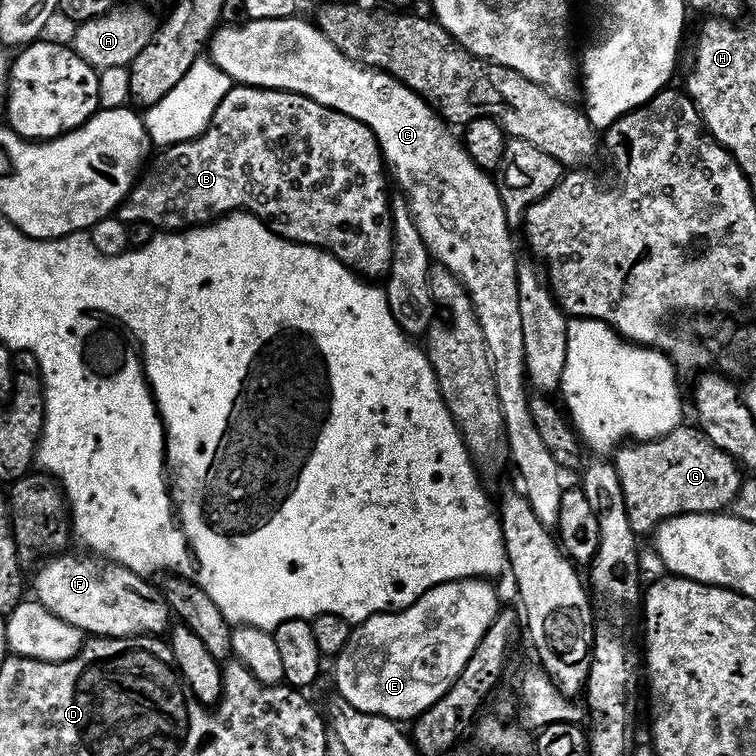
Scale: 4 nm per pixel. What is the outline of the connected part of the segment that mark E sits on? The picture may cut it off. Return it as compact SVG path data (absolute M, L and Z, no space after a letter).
M484 578L442 582L426 590L426 594L419 596L410 606L394 612L379 612L355 625L346 646L334 658L335 691L343 700L350 702L350 706L366 714L378 714L397 722L415 721L450 690L458 674L462 674L466 662L470 662L474 646L482 642L482 634L490 630L490 622L494 622L500 613L502 601L488 584L491 583Z

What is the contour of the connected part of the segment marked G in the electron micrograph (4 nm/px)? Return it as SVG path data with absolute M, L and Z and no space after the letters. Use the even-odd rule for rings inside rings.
M696 426L675 428L670 430L670 434L659 436L656 440L625 443L615 449L614 463L622 482L630 526L637 534L651 533L657 524L684 512L719 512L727 509L727 504L729 507L735 501L742 487L741 465L737 464L733 456L726 454L726 450L714 446L714 442L710 442L710 438Z

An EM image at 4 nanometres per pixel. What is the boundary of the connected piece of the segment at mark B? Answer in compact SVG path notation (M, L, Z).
M233 86L218 102L214 114L208 123L208 129L200 136L186 142L169 144L161 147L160 152L143 169L142 175L132 185L128 196L118 209L118 215L125 224L148 224L153 230L164 232L182 232L190 228L198 228L207 224L213 217L219 218L225 214L251 214L260 219L270 232L276 233L282 240L292 240L295 244L310 244L313 248L322 248L332 256L338 257L346 267L355 270L361 277L383 277L389 271L392 260L392 212L389 208L389 181L386 179L386 165L380 155L380 146L376 136L362 122L350 118L333 108L322 106L305 96L298 96L294 92L287 92L281 88L250 88L247 86Z

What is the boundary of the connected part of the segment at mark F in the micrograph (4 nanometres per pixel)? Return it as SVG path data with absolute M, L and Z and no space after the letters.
M57 554L51 558L45 559L44 564L36 572L36 577L30 580L30 592L42 606L46 606L46 610L50 610L58 618L62 618L64 622L70 622L70 626L79 628L85 634L91 634L93 637L97 636L154 636L157 634L164 634L169 631L170 623L168 624L168 616L170 620L170 609L166 598L160 593L159 587L155 583L151 584L151 579L145 578L141 573L132 572L128 568L115 562L109 562L103 558L97 558L92 554L83 554L84 556L68 556L69 554Z

